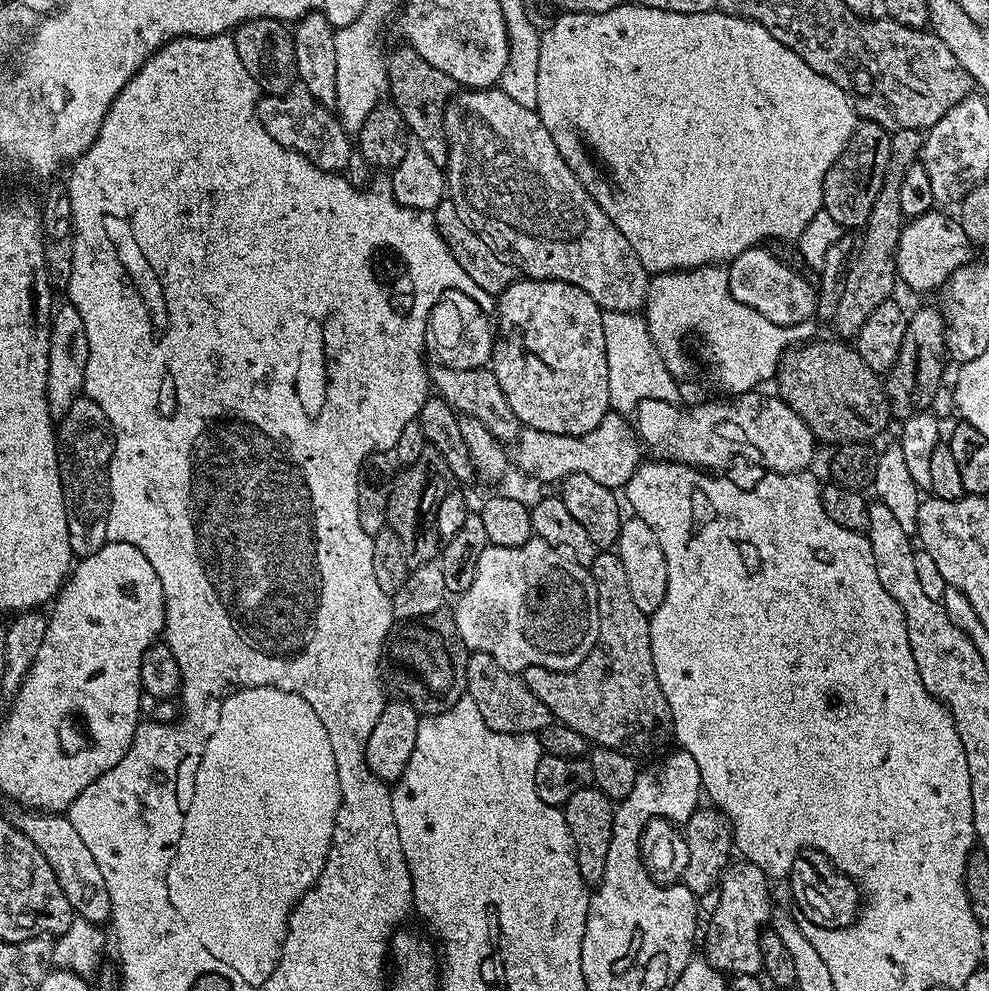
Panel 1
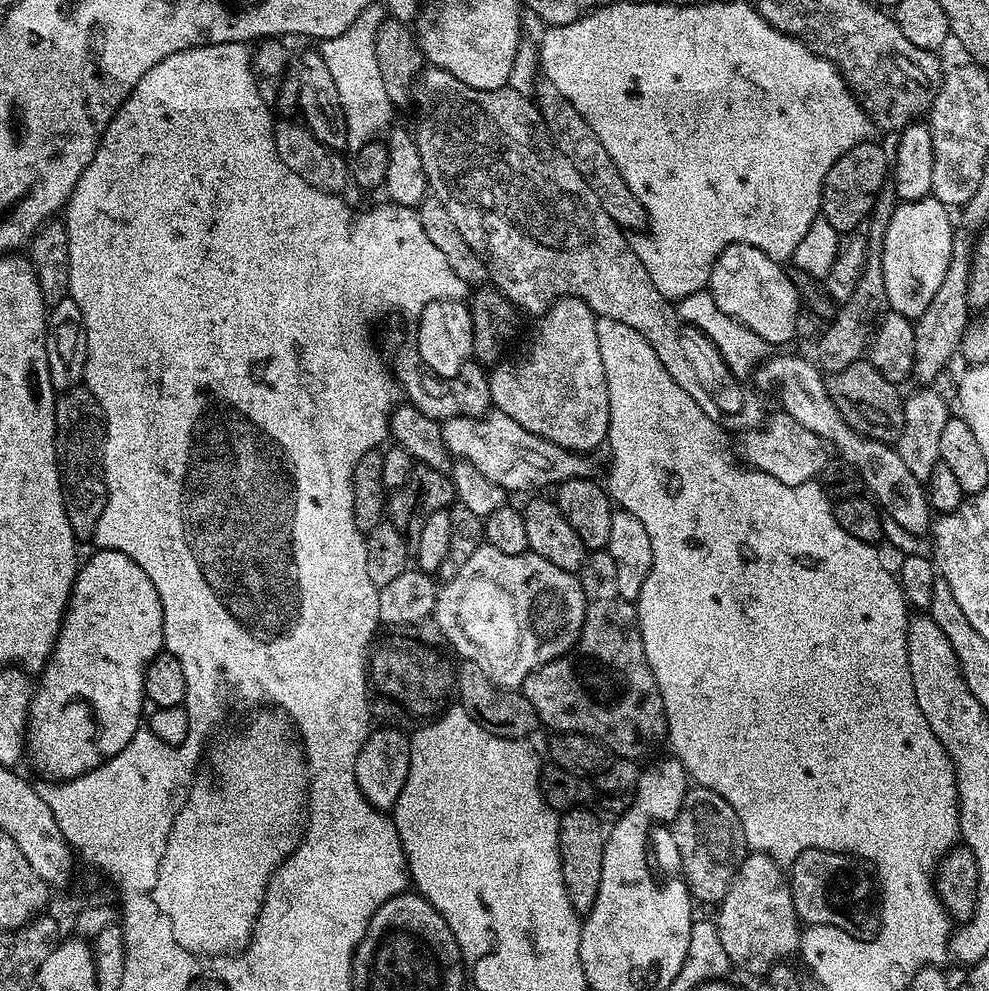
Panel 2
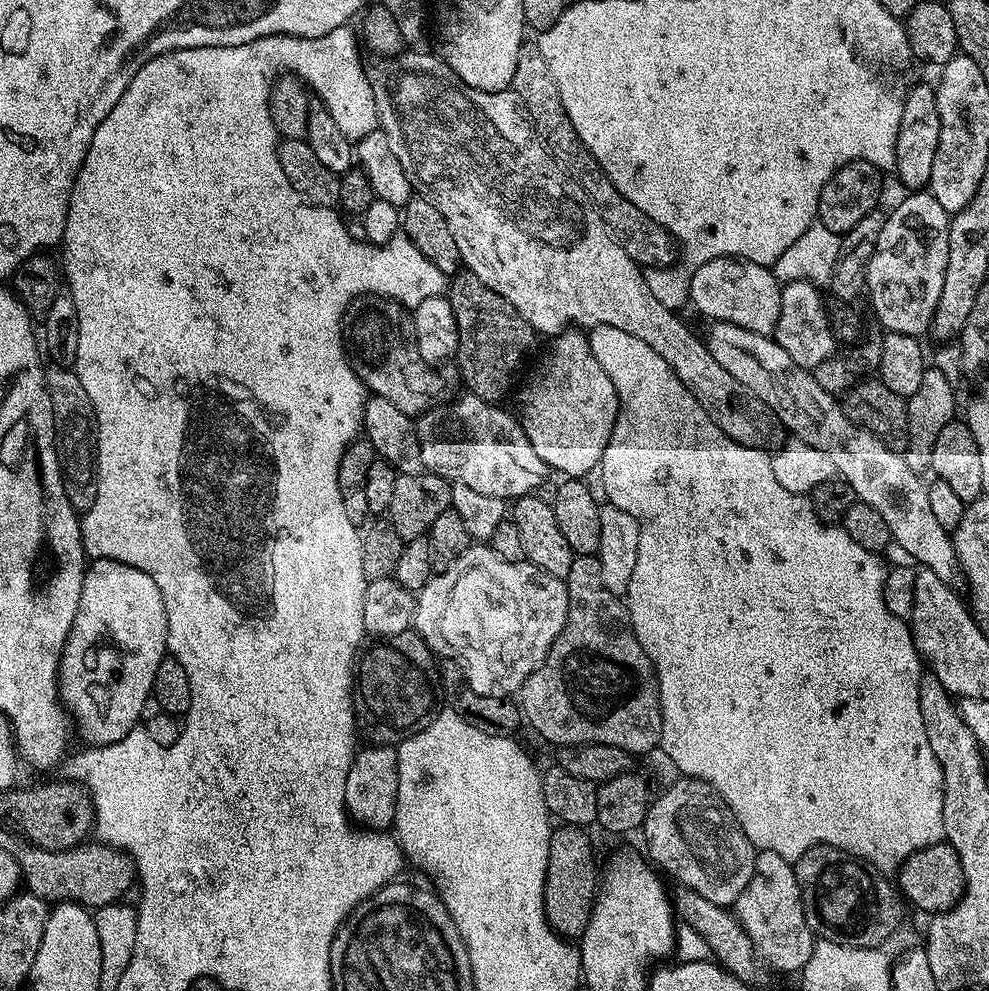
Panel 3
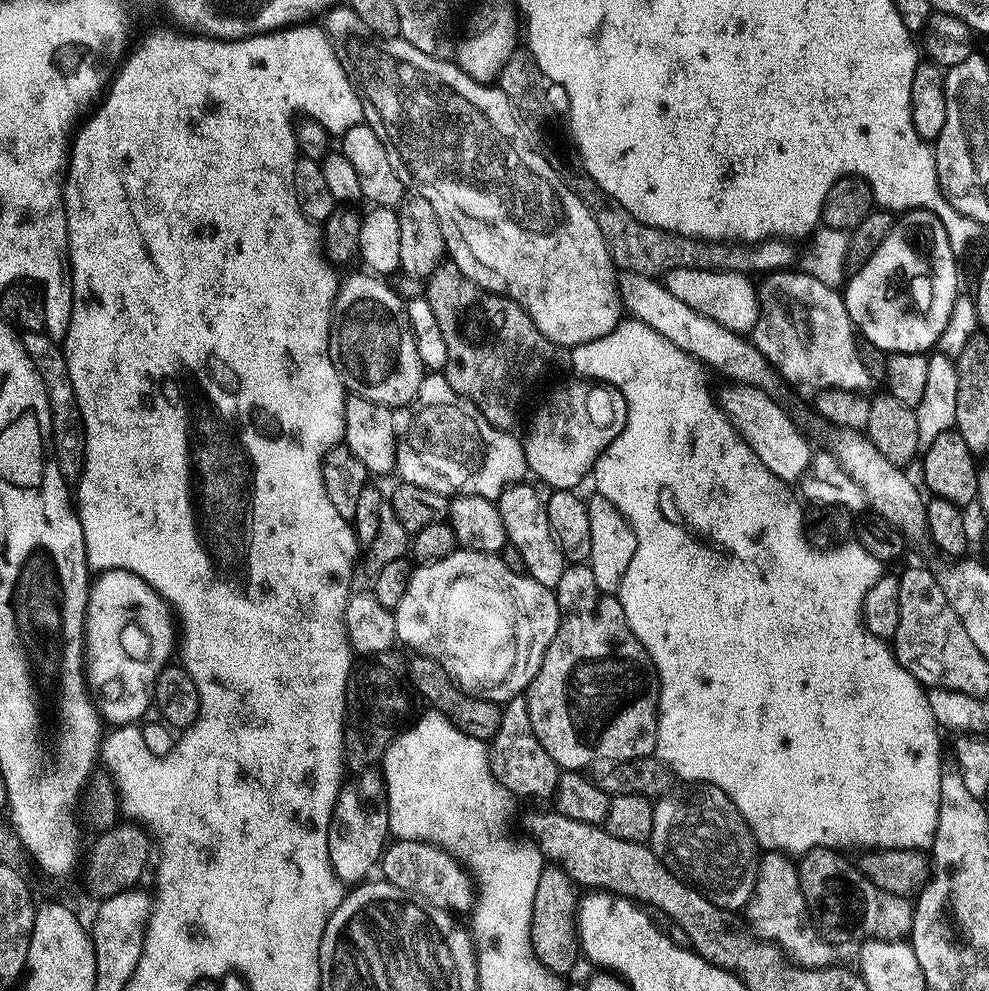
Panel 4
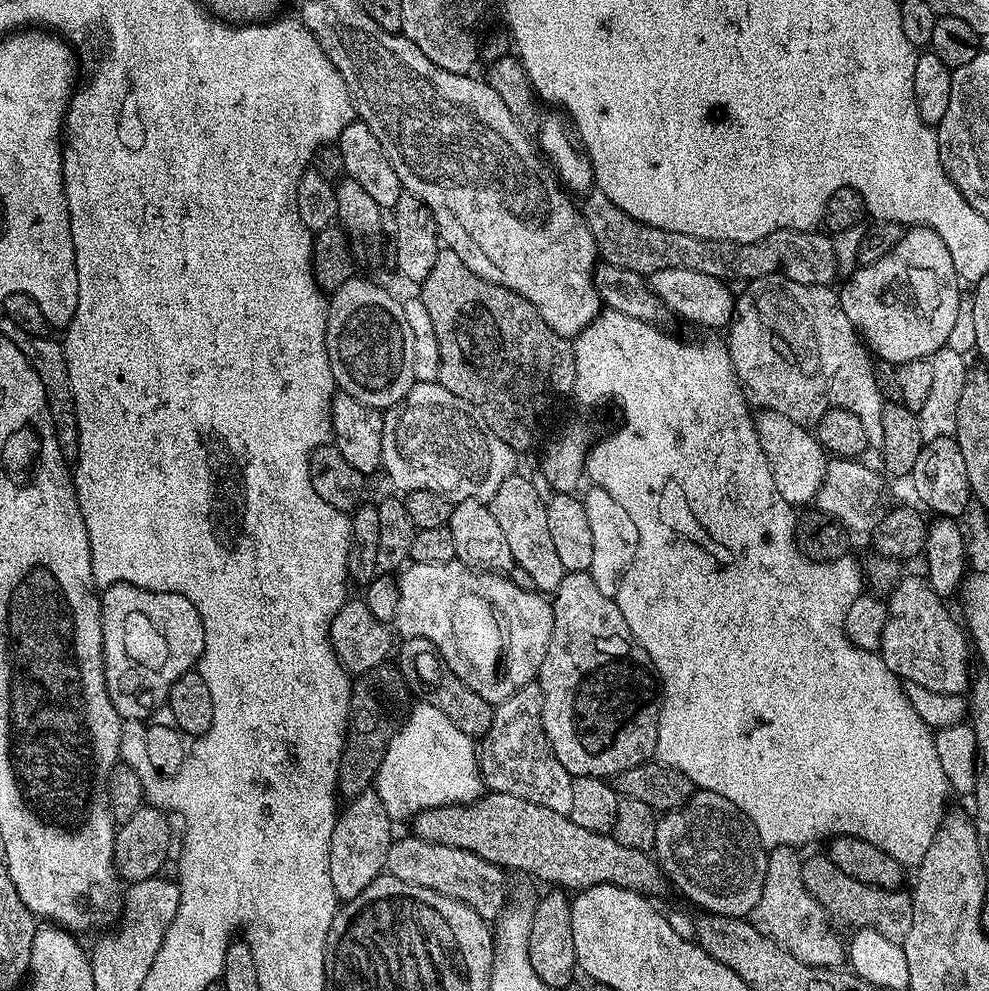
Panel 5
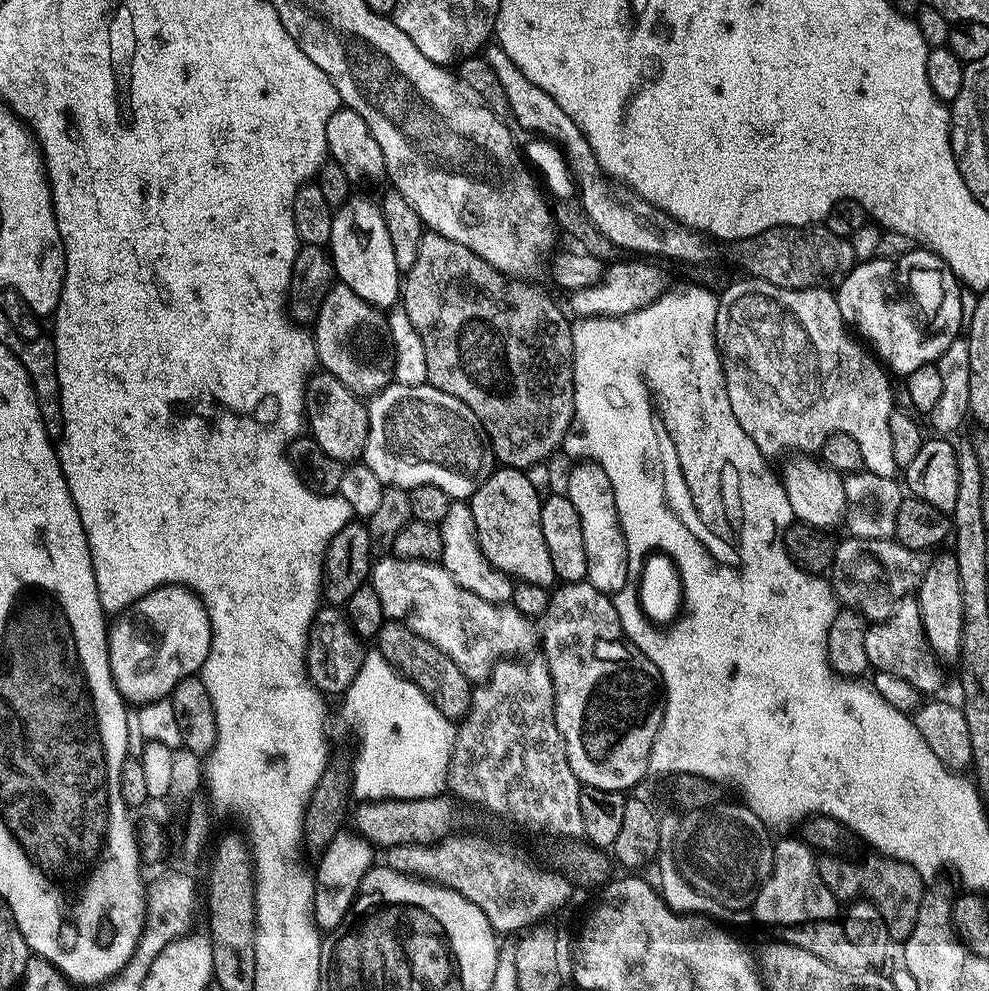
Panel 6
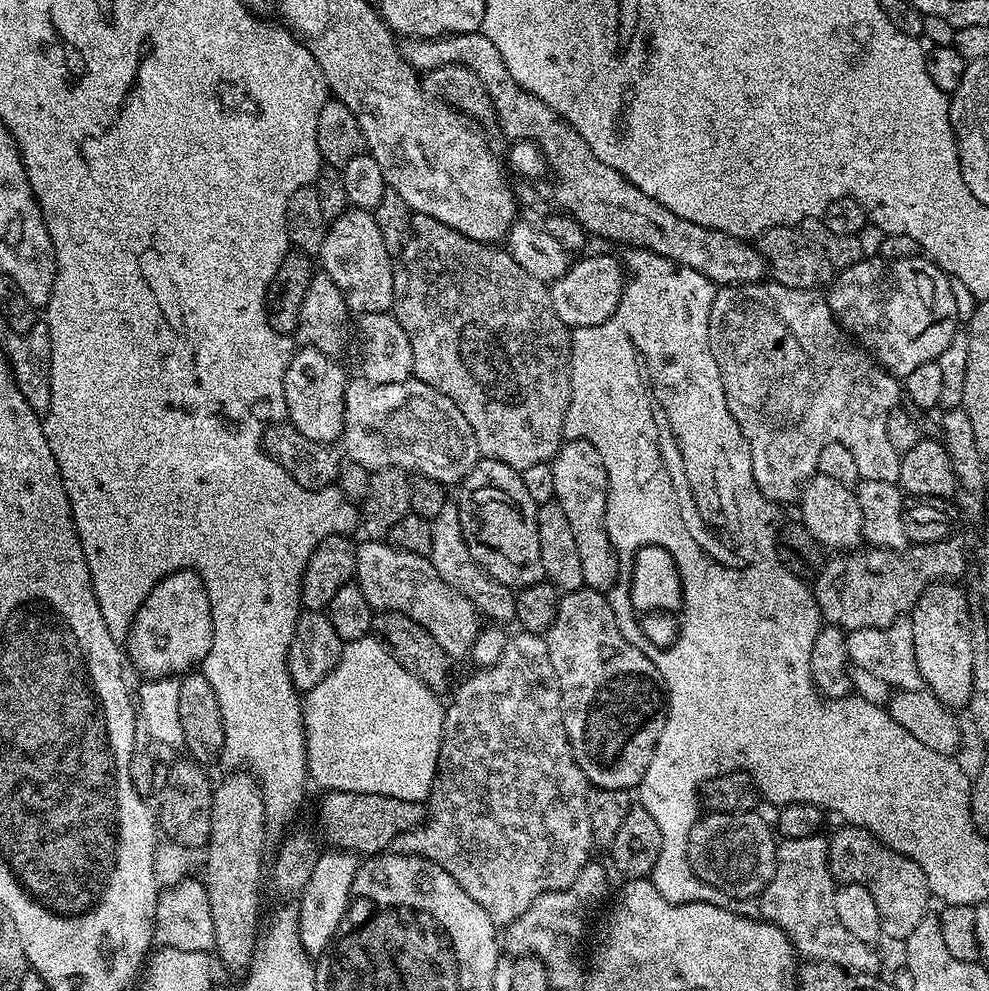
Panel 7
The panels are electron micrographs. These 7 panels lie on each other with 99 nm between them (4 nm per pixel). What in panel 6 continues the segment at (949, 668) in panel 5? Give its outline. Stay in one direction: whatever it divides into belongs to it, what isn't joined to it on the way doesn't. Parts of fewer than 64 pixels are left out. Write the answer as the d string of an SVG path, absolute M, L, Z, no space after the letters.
M915 595L898 601L886 619L873 623L865 636L868 663L877 673L889 672L917 688L921 694L936 692L944 684L944 668L937 653L924 633L924 620L920 617L920 602Z

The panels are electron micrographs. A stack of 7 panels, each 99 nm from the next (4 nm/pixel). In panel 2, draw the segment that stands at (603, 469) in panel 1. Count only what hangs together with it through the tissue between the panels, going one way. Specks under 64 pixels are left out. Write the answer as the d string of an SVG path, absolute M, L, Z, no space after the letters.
M489 410L482 416L450 418L443 421L440 433L444 445L457 461L472 464L478 474L502 486L508 494L528 492L531 488L551 489L563 480L593 475L591 455L554 446L552 442L546 442L544 438L538 438L530 434L530 430L518 426L514 418L495 410Z

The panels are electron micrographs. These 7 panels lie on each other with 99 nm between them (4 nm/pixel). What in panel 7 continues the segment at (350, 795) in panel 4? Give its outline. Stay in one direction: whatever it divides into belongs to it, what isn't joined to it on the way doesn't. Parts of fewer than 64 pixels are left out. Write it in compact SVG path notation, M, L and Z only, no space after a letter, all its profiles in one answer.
M343 850L321 851L318 863L310 873L310 882L306 882L304 891L299 893L298 915L300 917L300 937L302 946L309 956L319 958L330 946L342 918L346 914L348 904L352 901L352 887L356 871L361 861L357 853Z

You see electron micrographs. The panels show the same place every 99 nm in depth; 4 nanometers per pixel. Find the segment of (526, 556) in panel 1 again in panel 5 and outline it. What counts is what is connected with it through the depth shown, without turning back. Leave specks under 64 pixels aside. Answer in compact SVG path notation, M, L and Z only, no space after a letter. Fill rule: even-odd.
M459 562L409 563L399 576L395 581L398 596L395 631L400 631L404 638L428 641L452 673L470 686L478 698L495 706L537 679L552 633L552 605L541 593L520 589L505 575L477 572ZM444 576L452 576L452 584L444 584Z

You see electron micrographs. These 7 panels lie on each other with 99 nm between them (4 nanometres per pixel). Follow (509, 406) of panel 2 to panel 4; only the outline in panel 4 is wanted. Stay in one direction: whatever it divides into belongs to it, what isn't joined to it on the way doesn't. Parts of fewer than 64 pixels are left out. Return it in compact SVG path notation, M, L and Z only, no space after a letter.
M580 378L577 384L569 388L560 388L548 396L548 401L532 416L532 433L523 437L524 457L528 463L531 475L537 480L546 482L553 490L576 490L584 479L589 479L590 473L596 467L596 460L622 434L628 417L628 403L623 394L603 382L589 382Z

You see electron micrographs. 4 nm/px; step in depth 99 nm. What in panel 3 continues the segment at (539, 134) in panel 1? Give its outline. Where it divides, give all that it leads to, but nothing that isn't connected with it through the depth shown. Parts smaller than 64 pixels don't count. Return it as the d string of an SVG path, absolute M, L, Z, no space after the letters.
M404 50L397 55L376 58L373 61L372 65L370 63L367 65L366 71L372 87L372 97L376 103L376 118L379 127L390 142L390 150L394 150L394 155L402 164L406 178L411 182L413 189L423 199L430 201L442 214L442 218L446 218L446 226L458 246L463 267L476 275L486 286L490 286L490 290L494 290L494 294L506 298L506 302L510 302L510 306L514 306L514 310L518 310L518 314L522 314L522 318L526 318L526 322L532 327L533 333L540 335L541 332L544 338L551 338L557 336L559 332L569 331L573 326L580 330L591 330L600 324L602 326L614 326L614 330L626 330L626 334L630 334L634 338L642 338L642 342L646 342L646 346L650 346L654 350L654 354L666 358L666 366L670 366L670 370L674 370L674 374L683 382L686 390L690 390L690 394L694 394L694 398L702 406L702 410L706 410L706 414L711 420L726 435L734 438L734 442L744 444L747 448L763 448L765 450L775 450L784 443L786 432L774 413L755 394L746 390L746 386L742 386L742 382L738 382L738 378L733 378L723 366L718 366L718 361L714 358L714 354L710 354L710 350L704 345L703 339L697 333L695 336L659 300L661 297L654 291L650 280L650 285L648 285L648 280L644 277L647 275L642 271L639 264L633 262L630 254L626 254L626 250L622 250L622 246L609 232L609 228L604 224L603 218L599 216L599 212L590 198L572 180L571 176L568 176L564 169L553 160L547 148L540 143L535 127L514 91L483 92L477 88L466 86L466 82L462 82L462 78L458 78L458 74L454 74L454 70L450 70L450 66L446 66L446 62L440 59L439 55L433 53L431 56L428 52L407 52Z

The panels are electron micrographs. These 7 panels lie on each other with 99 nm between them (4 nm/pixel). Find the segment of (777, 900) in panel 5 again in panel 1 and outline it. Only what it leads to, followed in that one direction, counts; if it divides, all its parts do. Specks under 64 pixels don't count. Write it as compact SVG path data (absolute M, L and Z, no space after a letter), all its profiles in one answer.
M743 858L729 863L718 885L720 897L716 900L716 909L712 912L712 921L708 924L708 941L704 948L706 959L718 971L725 974L757 975L763 966L759 950L759 936L762 926L767 925L773 911L772 896L768 893L770 877L758 866Z

